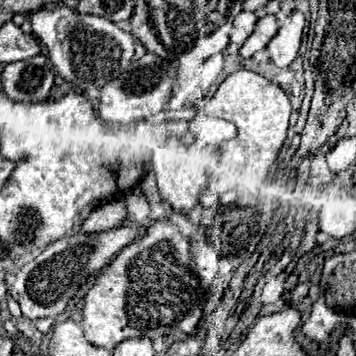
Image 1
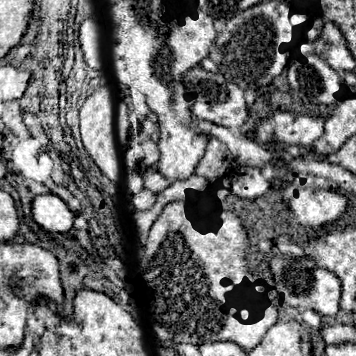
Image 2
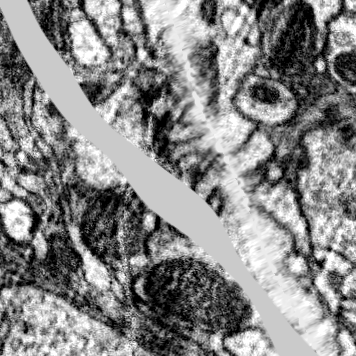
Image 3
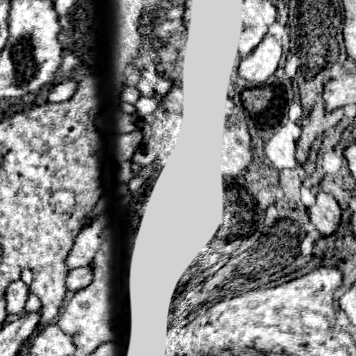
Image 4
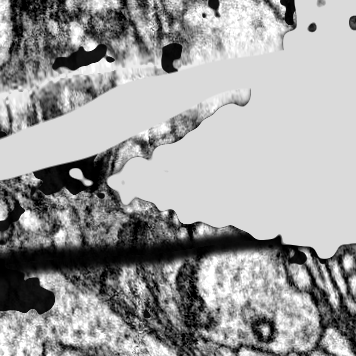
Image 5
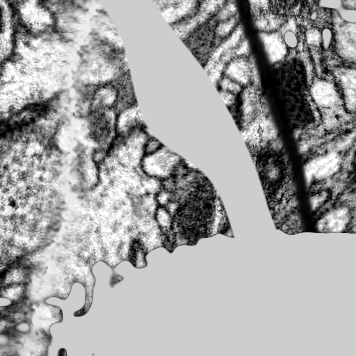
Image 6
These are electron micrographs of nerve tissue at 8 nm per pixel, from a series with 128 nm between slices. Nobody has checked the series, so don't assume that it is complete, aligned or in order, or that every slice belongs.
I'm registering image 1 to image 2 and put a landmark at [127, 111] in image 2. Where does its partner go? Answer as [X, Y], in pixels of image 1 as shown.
[207, 106]

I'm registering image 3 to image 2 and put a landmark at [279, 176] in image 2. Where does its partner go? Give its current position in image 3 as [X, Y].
[315, 171]

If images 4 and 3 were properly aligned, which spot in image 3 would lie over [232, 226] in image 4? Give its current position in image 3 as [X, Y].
[114, 237]

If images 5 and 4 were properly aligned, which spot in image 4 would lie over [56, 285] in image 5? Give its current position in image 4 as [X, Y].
[283, 294]

